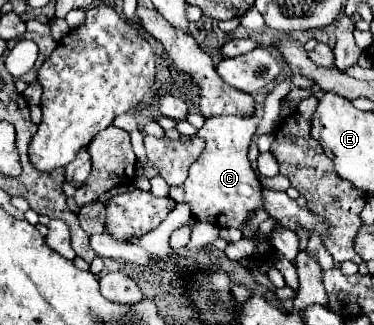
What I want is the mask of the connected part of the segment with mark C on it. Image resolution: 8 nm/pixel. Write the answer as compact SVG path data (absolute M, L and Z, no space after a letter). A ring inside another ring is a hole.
M266 94L256 96L256 116L242 118L242 116L216 116L204 122L198 130L198 136L206 142L202 156L190 166L190 174L182 186L170 186L170 198L174 202L184 202L190 206L192 216L198 222L212 222L222 228L240 228L246 220L248 212L262 210L260 190L262 184L248 162L248 144L250 136L254 134L262 114L264 114L264 100Z

